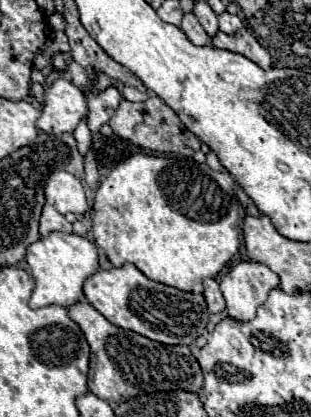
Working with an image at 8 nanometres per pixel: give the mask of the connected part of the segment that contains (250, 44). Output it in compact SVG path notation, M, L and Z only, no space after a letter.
M246 28L238 30L236 34L224 34L218 30L216 36L212 38L212 46L222 48L222 50L230 50L230 52L238 52L238 54L246 56L248 60L256 62L264 70L272 68L272 58L268 54L268 50L264 50L258 44L258 40L254 38L254 34L250 34Z

